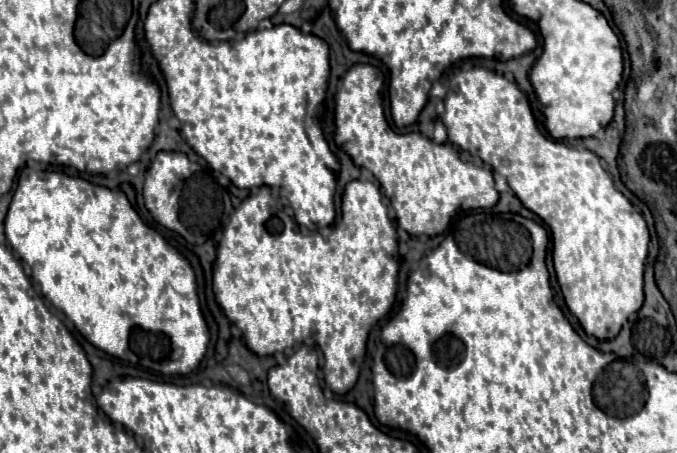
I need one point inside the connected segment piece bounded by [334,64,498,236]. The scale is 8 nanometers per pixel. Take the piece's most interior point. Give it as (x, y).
(427, 184)

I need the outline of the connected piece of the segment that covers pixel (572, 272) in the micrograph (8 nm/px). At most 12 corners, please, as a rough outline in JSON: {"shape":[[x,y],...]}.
{"shape":[[450,80],[474,148],[552,232],[564,302],[612,340],[644,294],[648,226],[600,158],[548,140],[514,82]]}

